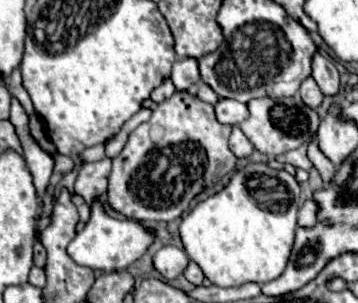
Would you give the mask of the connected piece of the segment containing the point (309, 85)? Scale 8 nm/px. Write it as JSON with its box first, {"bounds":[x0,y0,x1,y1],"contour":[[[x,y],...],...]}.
{"bounds":[300,78,324,108],"contour":[[[306,78],[306,80],[302,82],[302,86],[300,86],[300,98],[302,98],[302,102],[304,102],[306,106],[318,108],[320,102],[322,102],[322,98],[324,98],[324,94],[320,92],[318,84],[316,84],[312,78]]]}

